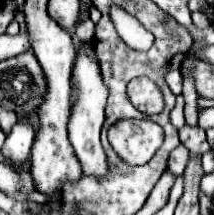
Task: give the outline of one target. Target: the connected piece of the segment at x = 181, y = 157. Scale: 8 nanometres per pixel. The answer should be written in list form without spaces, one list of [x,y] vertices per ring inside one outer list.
[[[179,145],[175,151],[171,151],[169,161],[167,161],[167,169],[169,169],[173,175],[183,175],[189,159],[191,159],[191,153],[189,153],[183,145]]]

